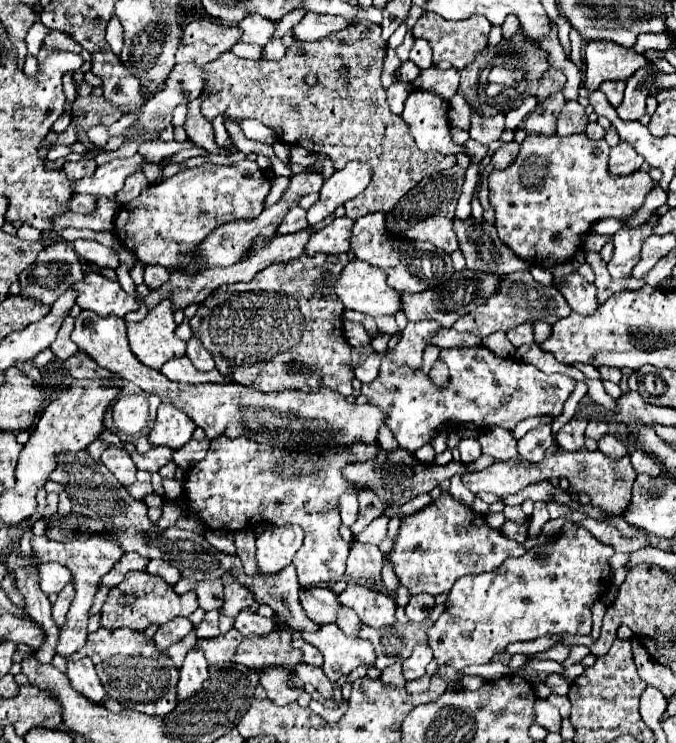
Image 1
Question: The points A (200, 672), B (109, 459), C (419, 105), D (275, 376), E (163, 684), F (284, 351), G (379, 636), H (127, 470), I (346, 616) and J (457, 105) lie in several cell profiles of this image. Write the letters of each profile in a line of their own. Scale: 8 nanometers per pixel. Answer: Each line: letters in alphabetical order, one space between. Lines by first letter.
A
B H
C
D F
E
G
I
J

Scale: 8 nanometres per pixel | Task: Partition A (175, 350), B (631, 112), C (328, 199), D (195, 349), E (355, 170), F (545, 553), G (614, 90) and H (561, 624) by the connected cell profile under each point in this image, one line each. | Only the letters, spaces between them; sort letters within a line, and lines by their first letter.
A
B
C E
D
F H
G

